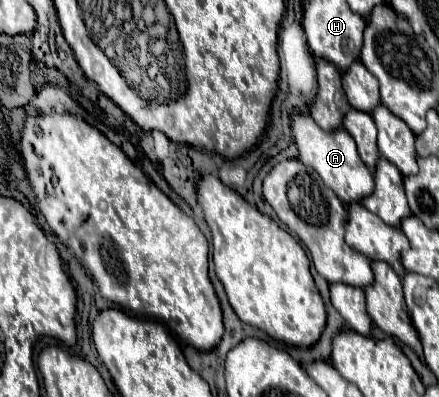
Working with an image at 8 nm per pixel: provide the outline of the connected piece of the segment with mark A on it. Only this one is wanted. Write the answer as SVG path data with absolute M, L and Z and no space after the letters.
M296 112L292 116L292 134L294 134L294 142L298 146L300 162L314 168L318 172L318 176L322 178L322 182L340 198L342 204L362 202L362 198L372 194L372 190L374 190L372 172L366 168L366 164L362 164L362 160L356 152L354 138L344 128L340 128L338 132L332 132L332 134L322 132L322 128L318 128L318 124L314 124L314 120L310 116Z

